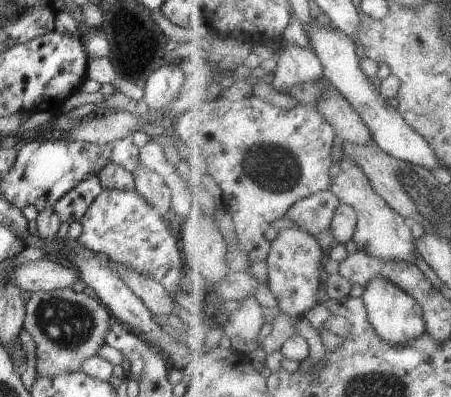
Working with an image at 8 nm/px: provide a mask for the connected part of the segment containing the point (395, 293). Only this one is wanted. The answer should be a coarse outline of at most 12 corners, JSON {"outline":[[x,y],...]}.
{"outline":[[380,276],[362,296],[374,327],[404,345],[428,333],[424,306]]}

